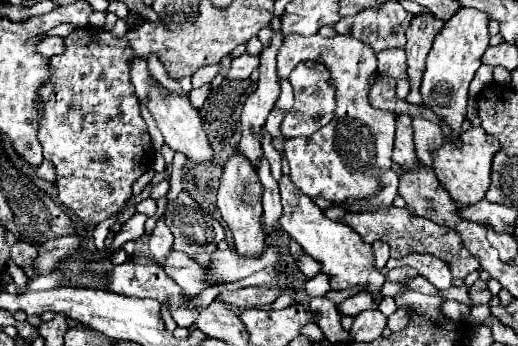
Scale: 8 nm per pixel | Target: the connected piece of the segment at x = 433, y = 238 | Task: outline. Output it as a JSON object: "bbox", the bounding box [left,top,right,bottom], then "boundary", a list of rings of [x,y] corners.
{"bbox":[341,208,479,278],"boundary":[[[383,208],[383,210],[377,210],[377,212],[347,212],[343,218],[341,218],[349,228],[353,228],[365,242],[375,242],[375,240],[383,240],[389,244],[391,248],[391,258],[403,258],[411,252],[417,252],[417,254],[431,254],[439,260],[443,260],[453,278],[465,278],[469,272],[477,270],[479,268],[479,260],[461,244],[461,236],[457,236],[457,232],[447,232],[447,228],[427,220],[427,218],[421,218],[413,212],[409,212],[407,208]]]}

